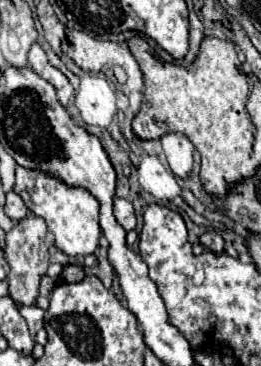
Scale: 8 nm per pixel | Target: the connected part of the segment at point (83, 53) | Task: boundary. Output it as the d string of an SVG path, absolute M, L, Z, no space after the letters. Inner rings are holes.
M71 30L66 33L65 40L63 40L63 52L85 72L101 72L105 74L119 90L123 90L125 94L129 92L143 92L143 74L141 74L141 68L137 64L137 60L133 58L133 54L129 52L129 48L123 48L115 42L109 42L108 40L98 39L98 37L87 34L85 30ZM115 66L121 66L125 72L127 72L127 84L119 84L115 74L113 74L113 68Z

